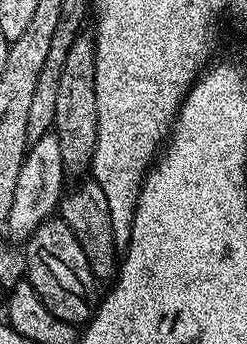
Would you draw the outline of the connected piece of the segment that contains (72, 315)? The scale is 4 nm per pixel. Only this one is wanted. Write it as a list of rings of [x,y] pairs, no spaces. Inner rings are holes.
[[[49,218],[43,221],[41,225],[33,229],[32,235],[28,241],[29,247],[38,248],[30,256],[30,272],[28,268],[28,283],[36,290],[38,299],[41,300],[42,306],[47,308],[48,311],[52,313],[56,318],[60,318],[66,324],[72,324],[75,326],[85,325],[89,321],[90,317],[93,316],[94,310],[96,307],[96,296],[94,300],[94,277],[96,277],[96,272],[91,268],[89,258],[86,254],[85,248],[80,243],[80,236],[73,229],[70,228],[70,225],[67,224],[62,218]]]

